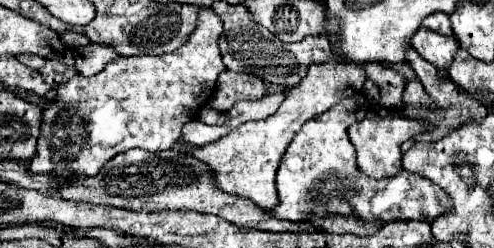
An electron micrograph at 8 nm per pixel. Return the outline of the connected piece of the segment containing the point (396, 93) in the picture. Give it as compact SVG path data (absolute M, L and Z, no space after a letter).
M369 63L365 65L365 75L367 79L371 79L379 91L381 91L381 105L385 107L397 107L399 99L403 95L403 89L407 85L407 79L397 73L391 67L385 67L383 63Z

